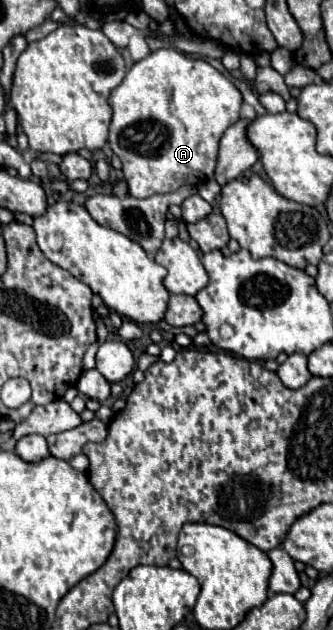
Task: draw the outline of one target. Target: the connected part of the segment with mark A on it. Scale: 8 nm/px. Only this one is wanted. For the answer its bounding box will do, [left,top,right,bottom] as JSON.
[108,49,242,197]

